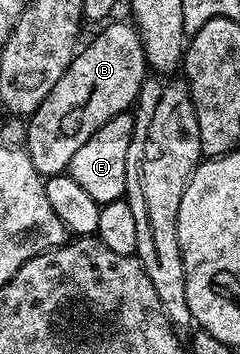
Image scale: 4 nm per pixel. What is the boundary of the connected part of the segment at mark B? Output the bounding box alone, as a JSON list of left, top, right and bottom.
[24,23,148,178]

